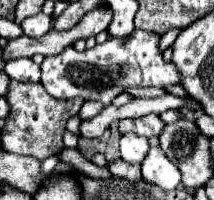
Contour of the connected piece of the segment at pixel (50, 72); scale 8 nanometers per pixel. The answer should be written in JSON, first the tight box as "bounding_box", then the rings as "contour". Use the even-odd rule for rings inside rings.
{"bounding_box":[42,29,180,105],"contour":[[[136,29],[126,39],[110,37],[102,45],[96,45],[92,49],[76,51],[74,47],[64,49],[60,55],[46,57],[42,61],[42,85],[54,99],[98,99],[104,105],[110,105],[116,95],[124,91],[128,85],[154,85],[154,87],[166,87],[180,83],[180,73],[172,63],[166,63],[162,59],[162,53],[158,49],[160,35],[140,31]]]}

